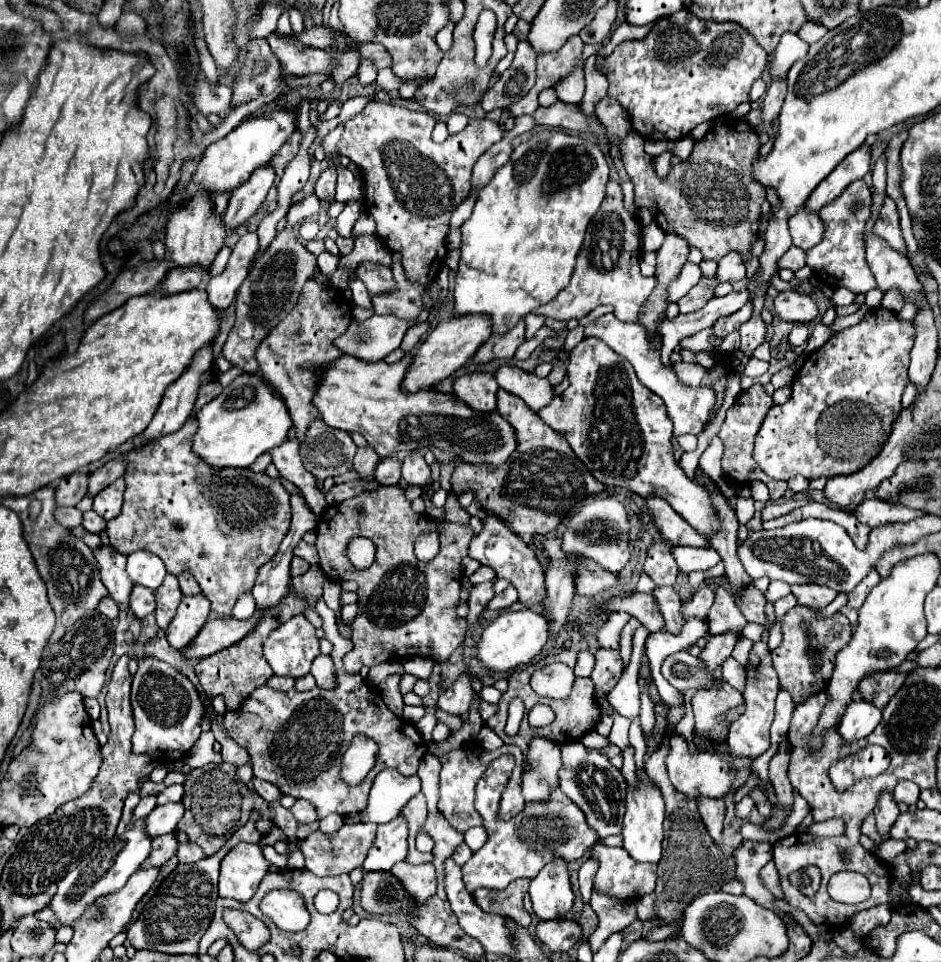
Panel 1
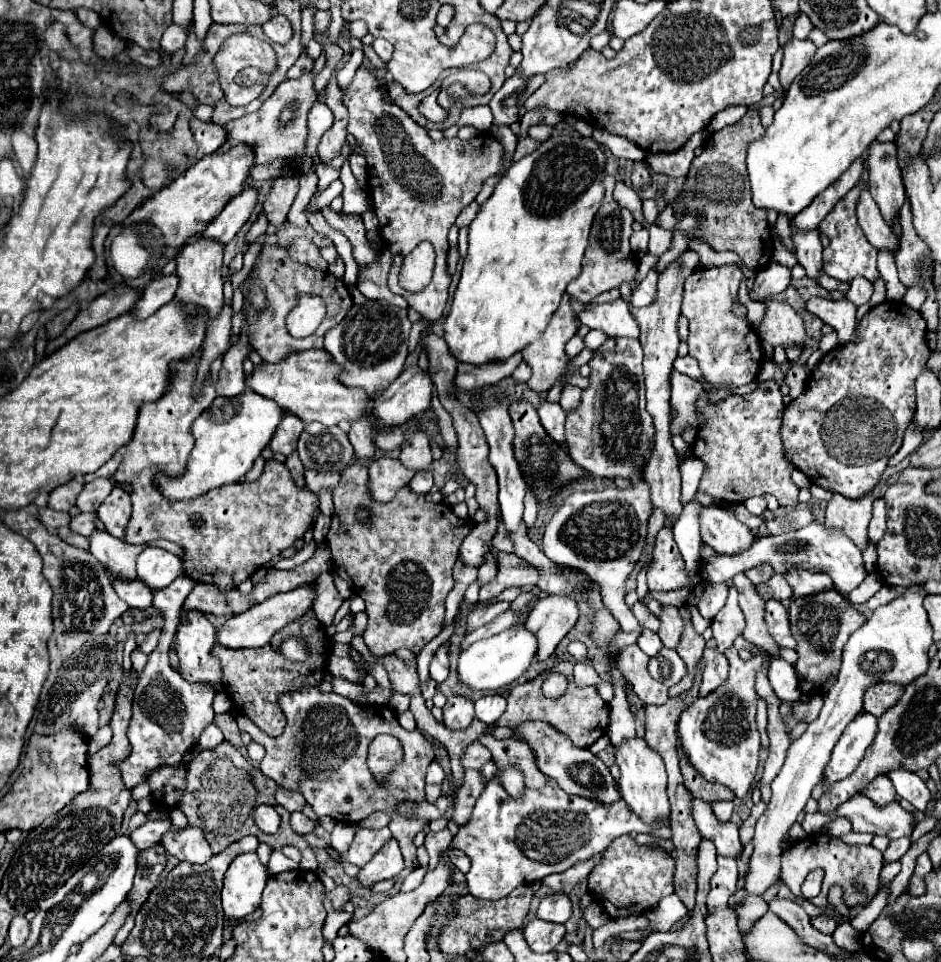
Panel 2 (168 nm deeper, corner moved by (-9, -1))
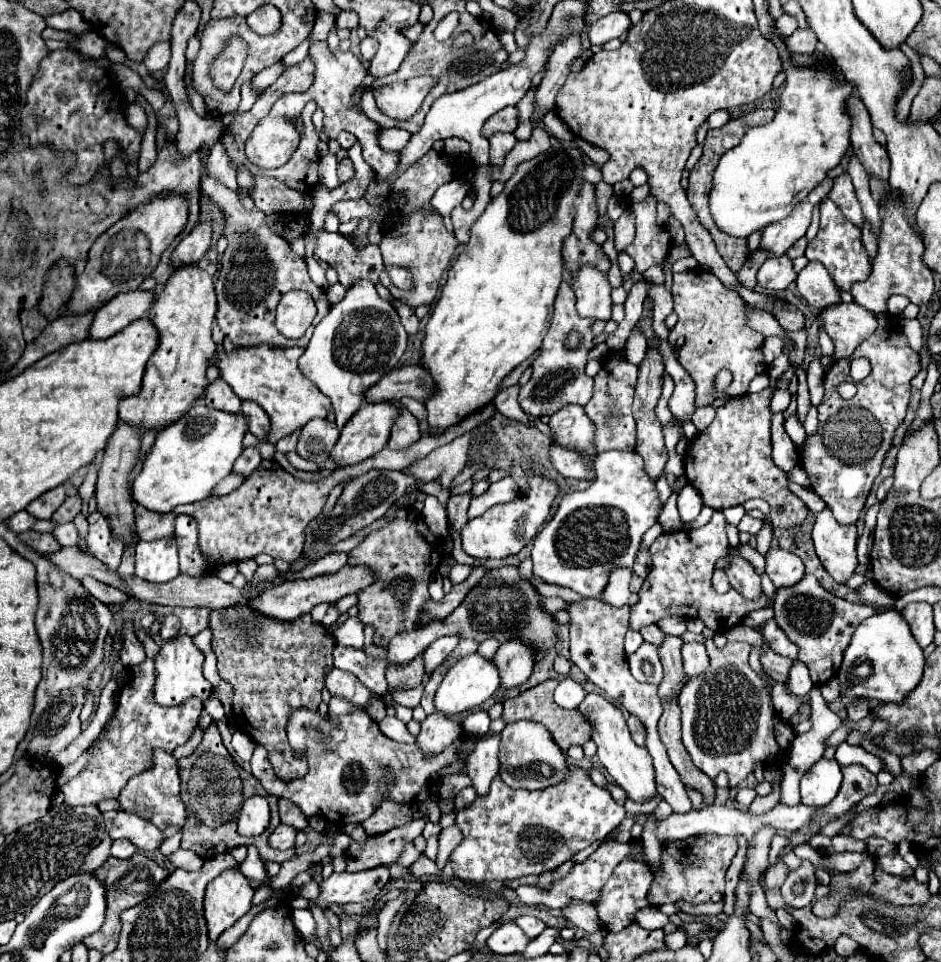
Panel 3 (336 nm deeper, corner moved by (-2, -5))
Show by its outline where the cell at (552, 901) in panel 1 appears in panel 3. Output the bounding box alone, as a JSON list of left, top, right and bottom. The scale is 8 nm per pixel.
[515,917,547,939]

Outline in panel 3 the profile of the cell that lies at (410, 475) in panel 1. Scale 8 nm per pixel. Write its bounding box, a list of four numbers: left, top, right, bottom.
[387,401,421,449]

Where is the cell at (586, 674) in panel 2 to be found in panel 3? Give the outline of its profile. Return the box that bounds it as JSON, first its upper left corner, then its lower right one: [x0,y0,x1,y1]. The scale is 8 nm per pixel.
[555,677,587,709]

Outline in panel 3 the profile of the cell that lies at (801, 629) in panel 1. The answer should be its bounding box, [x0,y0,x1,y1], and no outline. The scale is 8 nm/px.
[775,575,877,685]

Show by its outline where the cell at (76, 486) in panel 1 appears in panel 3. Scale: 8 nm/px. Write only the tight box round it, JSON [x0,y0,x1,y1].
[27,487,65,519]

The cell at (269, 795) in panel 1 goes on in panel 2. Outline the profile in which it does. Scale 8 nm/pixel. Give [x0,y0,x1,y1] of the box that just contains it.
[274,787,304,813]

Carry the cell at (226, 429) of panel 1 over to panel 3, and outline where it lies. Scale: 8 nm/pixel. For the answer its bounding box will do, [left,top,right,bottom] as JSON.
[133,405,247,513]

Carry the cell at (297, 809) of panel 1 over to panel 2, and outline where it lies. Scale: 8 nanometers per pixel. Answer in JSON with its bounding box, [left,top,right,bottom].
[292,811,316,835]

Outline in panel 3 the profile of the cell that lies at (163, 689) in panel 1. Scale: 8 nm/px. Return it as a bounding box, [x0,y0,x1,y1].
[61,659,203,805]

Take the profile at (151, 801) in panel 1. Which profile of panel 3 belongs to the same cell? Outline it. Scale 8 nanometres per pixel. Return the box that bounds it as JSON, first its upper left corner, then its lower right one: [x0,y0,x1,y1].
[77,839,111,873]

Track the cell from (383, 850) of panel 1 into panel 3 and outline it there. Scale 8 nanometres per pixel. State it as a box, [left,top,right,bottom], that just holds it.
[309,867,389,911]

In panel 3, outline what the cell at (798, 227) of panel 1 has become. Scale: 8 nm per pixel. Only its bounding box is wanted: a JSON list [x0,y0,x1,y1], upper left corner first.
[795,261,841,311]

